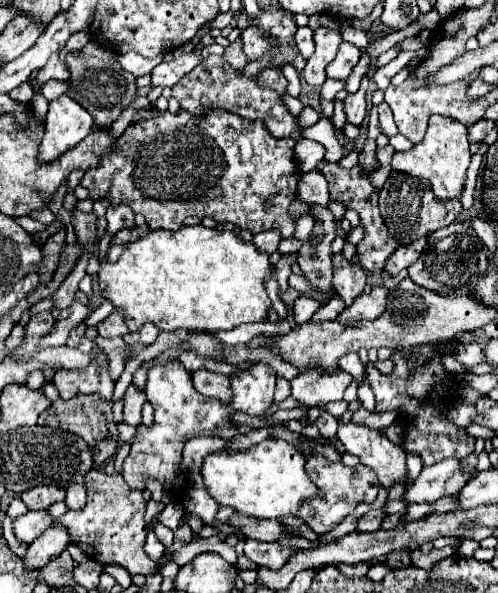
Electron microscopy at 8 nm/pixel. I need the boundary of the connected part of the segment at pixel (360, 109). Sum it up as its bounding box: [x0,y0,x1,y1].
[345,76,369,126]

